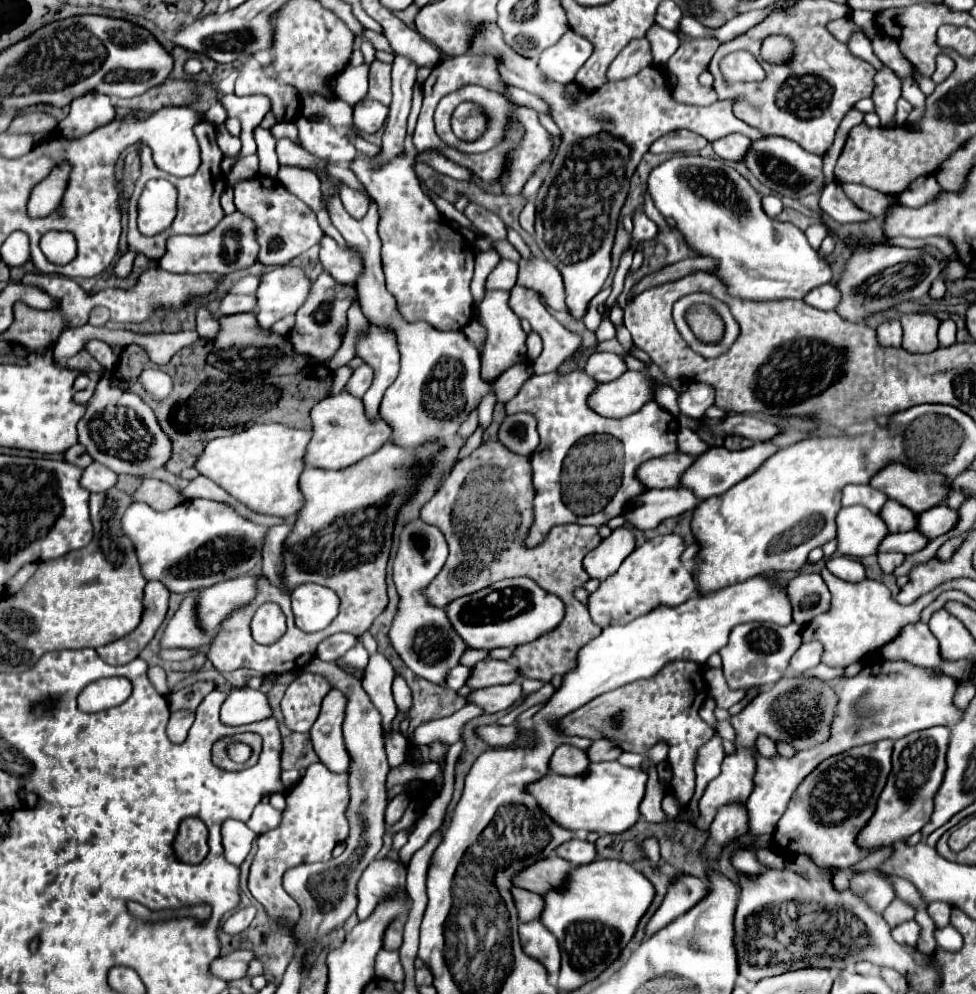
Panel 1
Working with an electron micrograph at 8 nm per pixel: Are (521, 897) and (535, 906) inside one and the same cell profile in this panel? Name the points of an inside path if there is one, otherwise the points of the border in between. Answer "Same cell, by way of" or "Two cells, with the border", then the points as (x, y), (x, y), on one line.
Same cell, by way of (526, 905)

